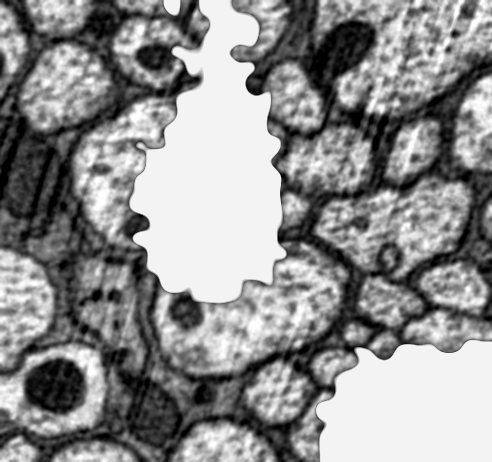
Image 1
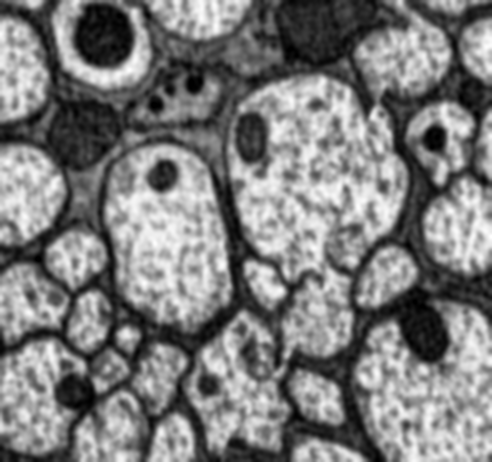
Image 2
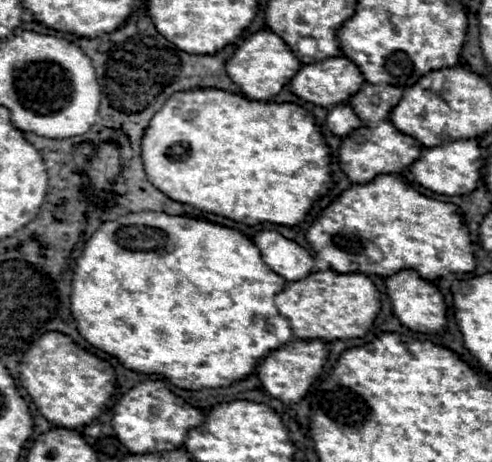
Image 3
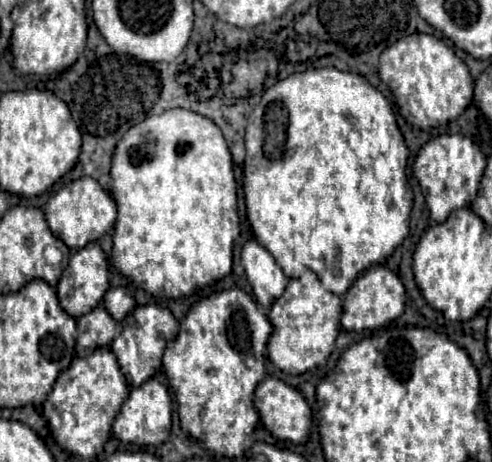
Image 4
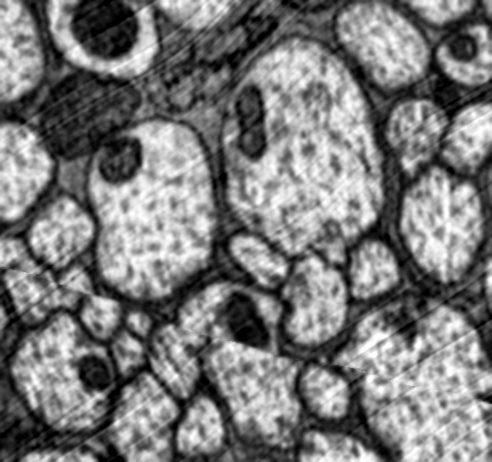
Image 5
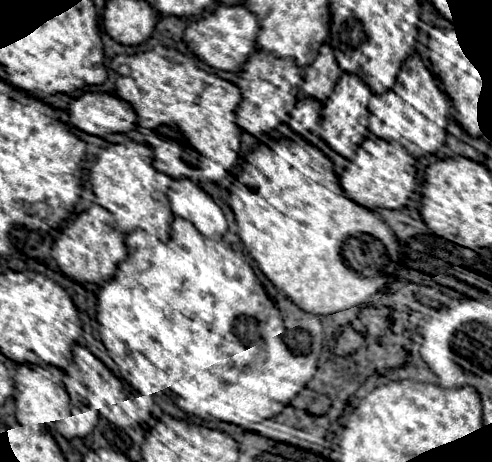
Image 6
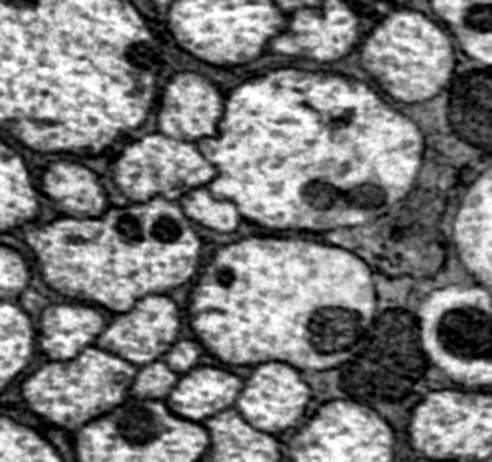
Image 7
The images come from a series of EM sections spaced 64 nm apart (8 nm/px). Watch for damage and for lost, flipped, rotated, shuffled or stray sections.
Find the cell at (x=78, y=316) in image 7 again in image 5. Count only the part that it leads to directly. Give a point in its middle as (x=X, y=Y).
(x=202, y=431)

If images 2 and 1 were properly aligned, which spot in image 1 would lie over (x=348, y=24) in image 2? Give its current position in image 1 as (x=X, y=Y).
(x=15, y=143)

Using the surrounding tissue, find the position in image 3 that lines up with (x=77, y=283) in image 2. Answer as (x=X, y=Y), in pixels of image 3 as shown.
(x=292, y=69)

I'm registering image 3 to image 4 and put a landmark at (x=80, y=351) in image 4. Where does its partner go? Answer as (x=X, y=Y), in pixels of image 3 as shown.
(x=395, y=91)

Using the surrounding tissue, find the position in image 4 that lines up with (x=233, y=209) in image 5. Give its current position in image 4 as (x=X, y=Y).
(x=251, y=213)

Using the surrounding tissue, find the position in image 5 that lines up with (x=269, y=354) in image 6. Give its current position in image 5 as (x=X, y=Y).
(x=275, y=99)

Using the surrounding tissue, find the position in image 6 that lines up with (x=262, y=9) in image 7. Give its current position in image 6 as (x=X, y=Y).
(x=46, y=356)

